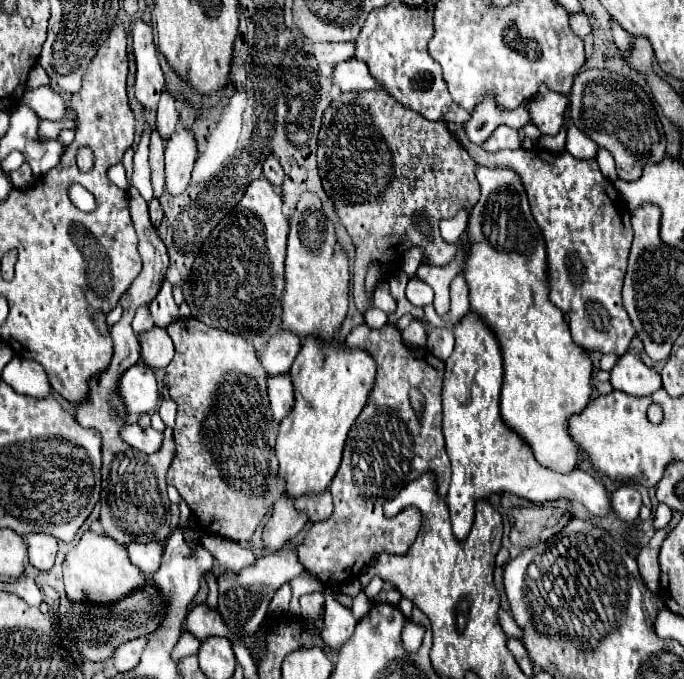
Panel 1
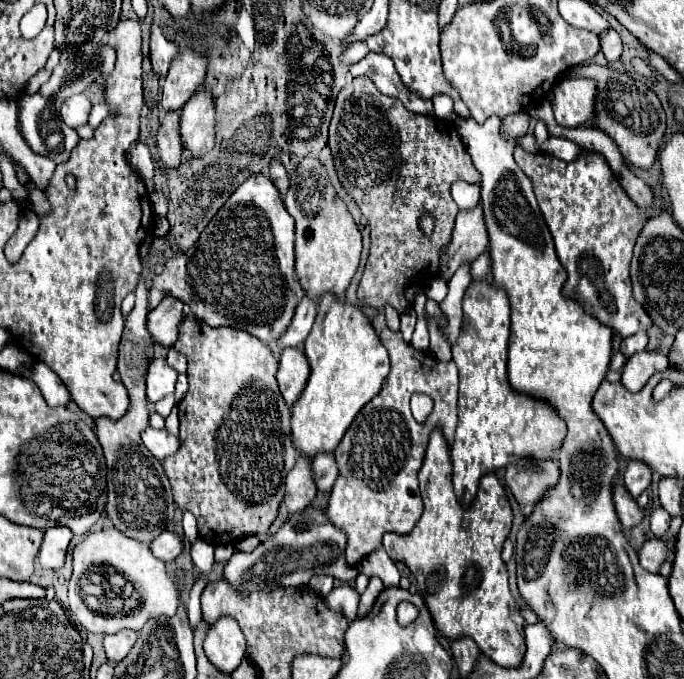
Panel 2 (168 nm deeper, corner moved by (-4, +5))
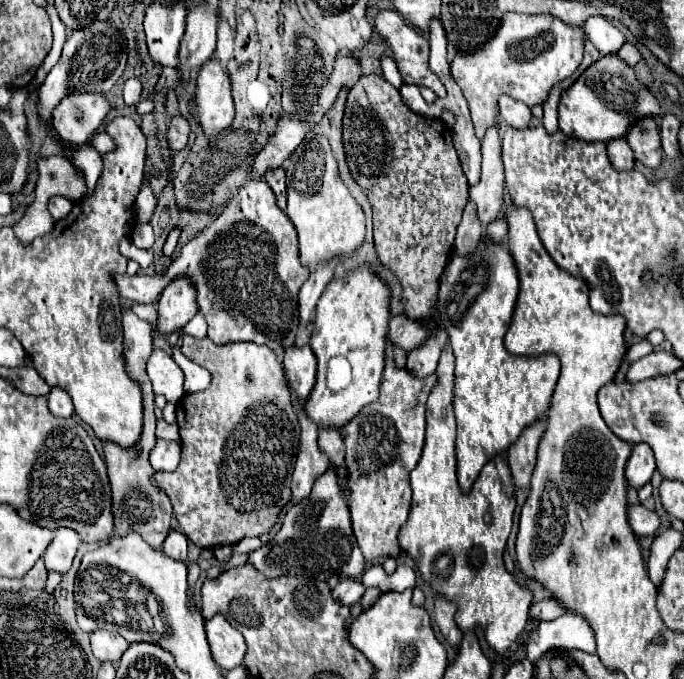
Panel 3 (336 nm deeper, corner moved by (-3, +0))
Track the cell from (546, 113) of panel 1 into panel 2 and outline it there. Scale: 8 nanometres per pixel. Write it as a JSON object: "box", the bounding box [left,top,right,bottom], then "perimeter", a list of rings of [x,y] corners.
{"box":[552,77,596,129],"perimeter":[[[566,77],[556,87],[556,99],[552,105],[556,123],[566,129],[574,129],[590,123],[594,119],[594,101],[596,101],[594,79]]]}

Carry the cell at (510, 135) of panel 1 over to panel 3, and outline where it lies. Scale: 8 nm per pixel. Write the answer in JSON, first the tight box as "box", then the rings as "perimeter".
{"box":[499,96,533,130],"perimeter":[[[509,96],[499,98],[499,110],[501,110],[501,118],[505,120],[505,124],[509,124],[509,126],[513,126],[517,130],[527,128],[529,120],[533,118],[529,106],[525,106],[523,102],[511,100]]]}

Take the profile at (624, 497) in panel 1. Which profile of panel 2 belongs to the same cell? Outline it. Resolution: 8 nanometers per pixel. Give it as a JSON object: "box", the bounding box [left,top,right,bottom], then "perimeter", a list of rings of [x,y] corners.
{"box":[624,461,652,497],"perimeter":[[[628,461],[624,483],[632,497],[638,497],[650,485],[650,479],[652,479],[652,469],[644,465],[644,461]]]}

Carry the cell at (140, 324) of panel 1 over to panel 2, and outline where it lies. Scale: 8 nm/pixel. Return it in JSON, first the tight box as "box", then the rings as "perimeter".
{"box":[148,175,304,343],"perimeter":[[[250,175],[204,227],[200,239],[186,253],[168,259],[164,271],[154,275],[148,295],[150,307],[156,307],[166,295],[176,295],[188,303],[196,319],[210,327],[236,327],[264,343],[276,341],[288,329],[294,309],[304,297],[304,289],[294,271],[294,219],[288,215],[282,195],[266,175]]]}

